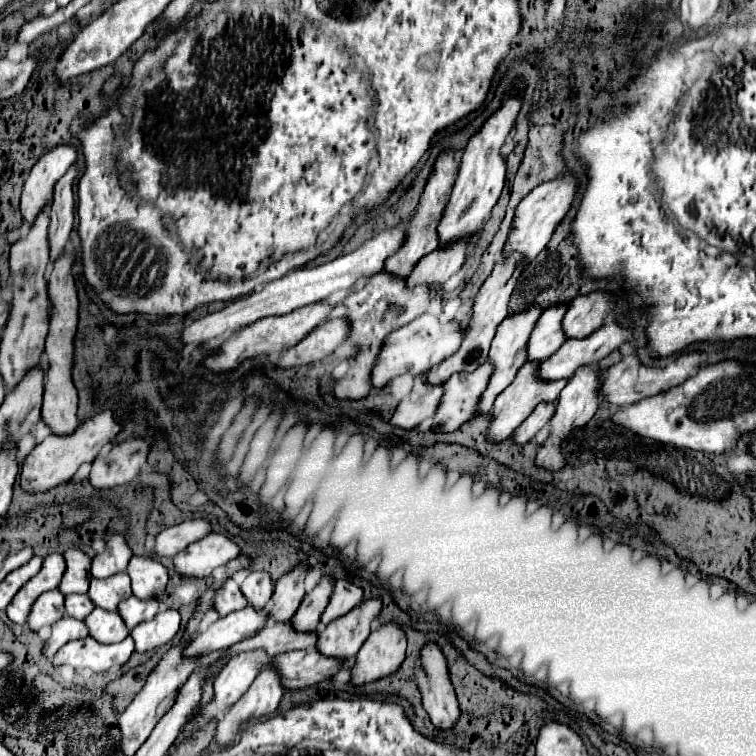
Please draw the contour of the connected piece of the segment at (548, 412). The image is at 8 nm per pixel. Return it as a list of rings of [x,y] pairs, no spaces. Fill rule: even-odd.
[[[541,402],[533,410],[533,414],[515,430],[515,434],[513,434],[515,442],[517,444],[529,442],[549,422],[549,418],[553,418],[553,410],[555,410],[555,402]]]

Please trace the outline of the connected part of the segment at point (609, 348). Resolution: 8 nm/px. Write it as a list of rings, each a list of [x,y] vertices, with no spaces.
[[[619,322],[605,324],[599,330],[595,330],[595,334],[589,334],[581,340],[569,338],[561,346],[561,350],[557,350],[551,358],[547,358],[541,364],[541,378],[545,380],[571,378],[579,366],[603,360],[629,340],[633,340],[633,330],[623,328]]]

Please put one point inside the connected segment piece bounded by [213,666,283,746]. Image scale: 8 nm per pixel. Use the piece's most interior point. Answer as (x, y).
(263, 696)

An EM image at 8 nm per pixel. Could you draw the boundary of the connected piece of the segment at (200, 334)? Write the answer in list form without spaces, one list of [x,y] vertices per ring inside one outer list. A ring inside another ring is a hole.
[[[403,224],[395,226],[395,228],[387,228],[383,232],[379,232],[375,238],[367,240],[363,246],[359,246],[355,252],[351,254],[343,254],[319,268],[311,268],[311,270],[293,270],[287,276],[273,280],[269,284],[265,284],[261,290],[239,298],[235,302],[231,302],[227,308],[207,314],[191,324],[187,324],[187,328],[183,330],[183,342],[185,344],[201,344],[207,342],[211,338],[217,338],[229,330],[237,330],[241,326],[253,324],[265,316],[275,316],[275,314],[287,314],[295,308],[319,302],[323,298],[327,298],[329,294],[337,292],[337,290],[345,290],[349,288],[359,276],[373,276],[377,272],[381,272],[385,258],[389,258],[395,250],[399,250],[399,246],[403,244],[405,232],[403,232]]]

